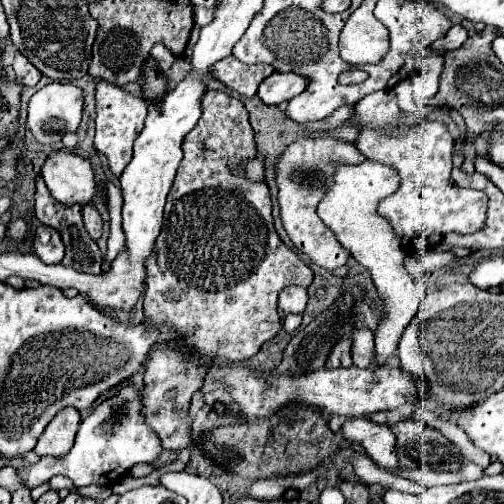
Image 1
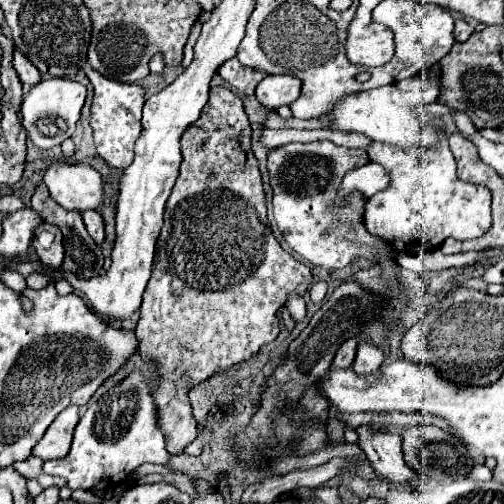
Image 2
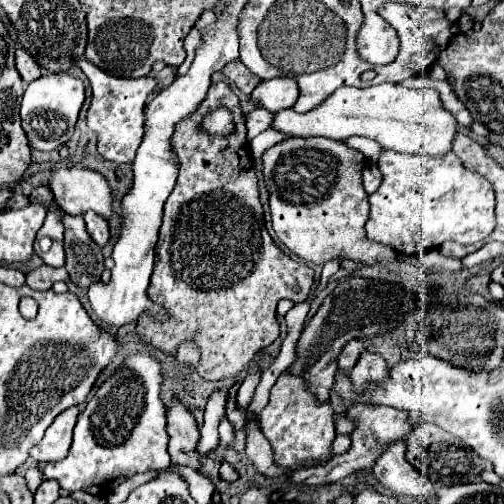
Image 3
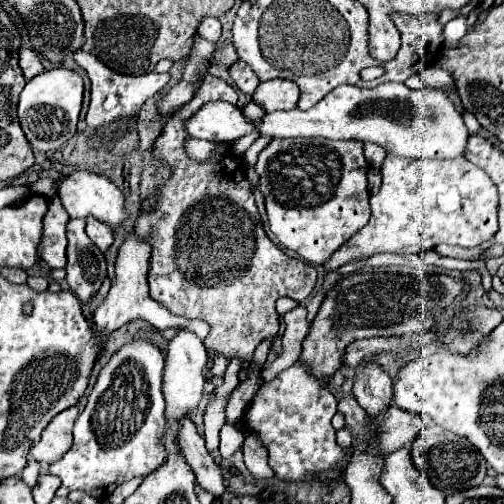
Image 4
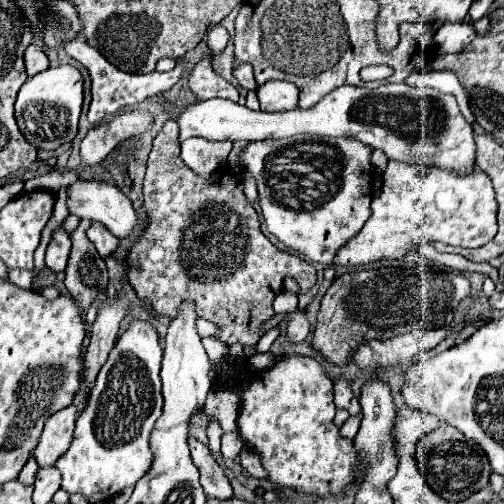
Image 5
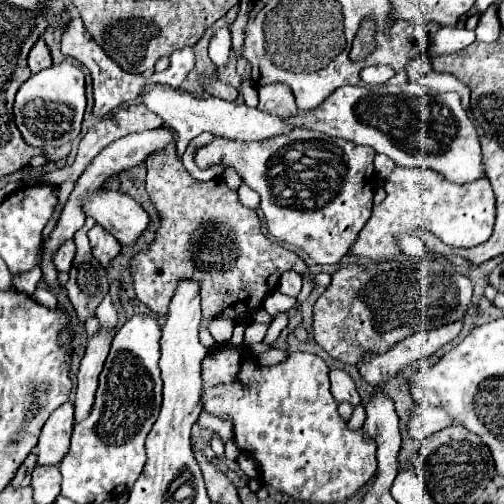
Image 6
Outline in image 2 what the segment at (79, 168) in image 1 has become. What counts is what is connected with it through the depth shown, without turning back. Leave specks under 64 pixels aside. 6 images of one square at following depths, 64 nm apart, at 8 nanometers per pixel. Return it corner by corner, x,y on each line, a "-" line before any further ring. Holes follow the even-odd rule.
52,164
44,182
52,198
66,210
100,210
104,200
102,176
86,164

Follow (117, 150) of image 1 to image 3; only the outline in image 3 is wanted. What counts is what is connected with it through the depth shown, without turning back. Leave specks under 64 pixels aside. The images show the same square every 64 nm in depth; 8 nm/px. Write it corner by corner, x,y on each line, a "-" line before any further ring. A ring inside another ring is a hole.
78,60
80,70
88,76
92,86
92,104
88,108
88,126
98,134
98,152
106,160
114,162
130,162
134,160
136,148
144,136
144,104
146,98
156,90
158,78
142,76
142,78
116,78
112,74
102,72
90,60

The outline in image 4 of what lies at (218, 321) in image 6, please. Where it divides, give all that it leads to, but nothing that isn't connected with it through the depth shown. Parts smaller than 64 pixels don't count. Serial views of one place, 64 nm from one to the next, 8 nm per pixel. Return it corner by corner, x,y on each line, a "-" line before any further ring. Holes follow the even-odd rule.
130,234
124,240
124,244
120,246
118,258
116,258
116,278
114,278
114,284
112,284
106,300
94,312
94,326
98,328
98,334
100,334
102,342
106,340
106,336
110,336
114,330
118,330
122,324
126,324
126,322
130,322
134,318
148,320
158,330
168,330
168,328
176,327
187,328
192,330
201,340
205,339
210,332
210,326
206,322
198,319
190,320
182,316
172,316
166,308
162,308
158,302
154,302
148,296
148,286
146,286
148,256
150,256
150,246
140,242
134,234

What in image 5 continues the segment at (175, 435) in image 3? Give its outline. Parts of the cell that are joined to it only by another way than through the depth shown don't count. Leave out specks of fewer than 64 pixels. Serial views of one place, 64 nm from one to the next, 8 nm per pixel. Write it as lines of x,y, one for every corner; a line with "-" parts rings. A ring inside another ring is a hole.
190,438
188,444
190,444
192,460
194,460
196,468
200,470
200,484
204,486
206,496
208,498
216,498
216,500
234,498
234,490
232,490
224,470
212,458
208,446
204,446
202,442
198,442
194,438

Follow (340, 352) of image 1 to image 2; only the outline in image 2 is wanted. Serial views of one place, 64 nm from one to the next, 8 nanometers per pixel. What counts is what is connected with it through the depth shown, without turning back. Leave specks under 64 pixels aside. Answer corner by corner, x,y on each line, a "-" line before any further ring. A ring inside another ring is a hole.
356,338
346,340
346,342
338,348
332,366
334,366
334,368
350,368
350,366
354,364
354,358
356,358
356,344
358,344

